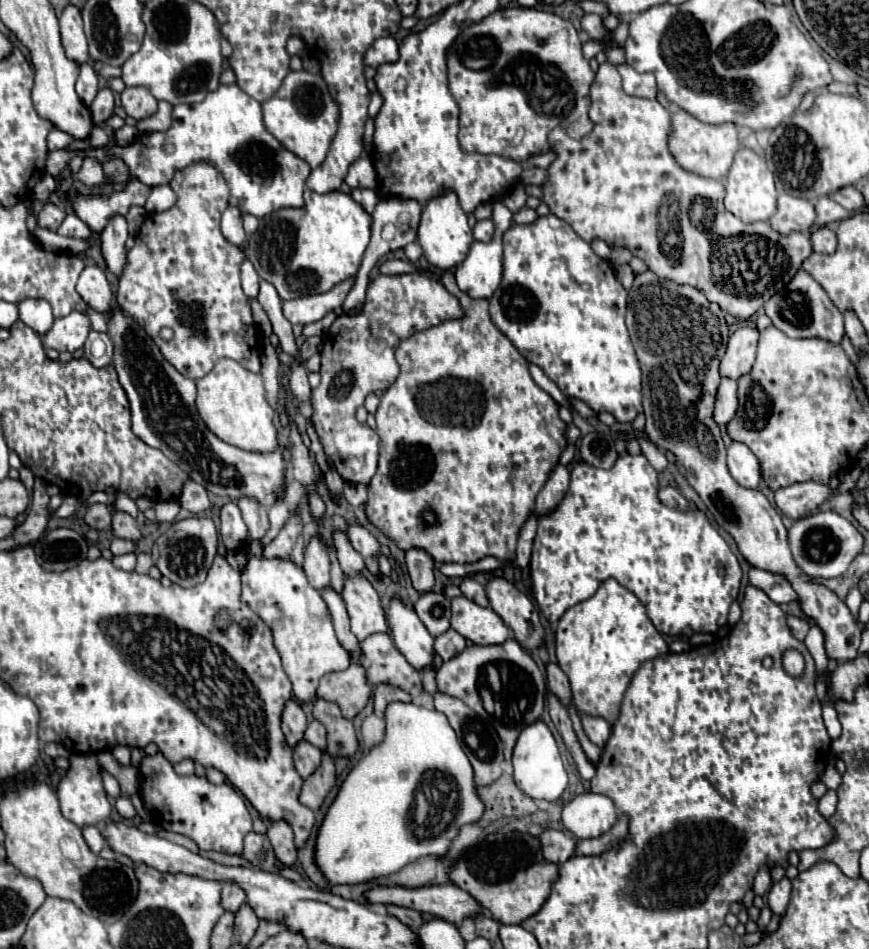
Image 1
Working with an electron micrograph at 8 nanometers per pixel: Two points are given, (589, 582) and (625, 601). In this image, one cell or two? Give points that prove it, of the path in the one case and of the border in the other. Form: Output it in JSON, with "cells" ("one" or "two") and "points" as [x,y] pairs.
{"cells":"two","points":[[564,613],[569,608],[575,606],[575,604],[591,598],[605,580],[614,578],[623,588],[637,596],[645,607],[647,616],[655,628]]}

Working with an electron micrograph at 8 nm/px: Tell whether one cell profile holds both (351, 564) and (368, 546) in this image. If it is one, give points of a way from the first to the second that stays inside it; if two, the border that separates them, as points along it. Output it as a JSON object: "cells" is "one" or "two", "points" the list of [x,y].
{"cells":"two","points":[[347,532],[355,550],[358,550],[361,556],[363,556],[366,568]]}

